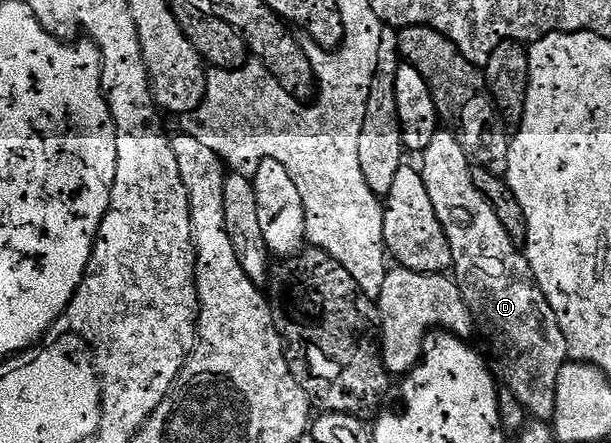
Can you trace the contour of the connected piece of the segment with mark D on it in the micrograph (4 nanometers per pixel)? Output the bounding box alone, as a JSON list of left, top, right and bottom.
[420,131,568,422]

